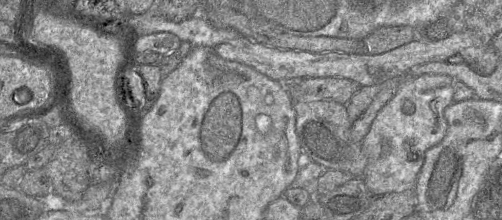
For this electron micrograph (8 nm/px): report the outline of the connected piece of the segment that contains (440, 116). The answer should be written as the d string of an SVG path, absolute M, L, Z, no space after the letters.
M423 74L402 83L392 99L379 111L362 142L367 158L363 180L375 197L415 188L415 159L445 137L445 109L454 102L454 79L442 74Z

